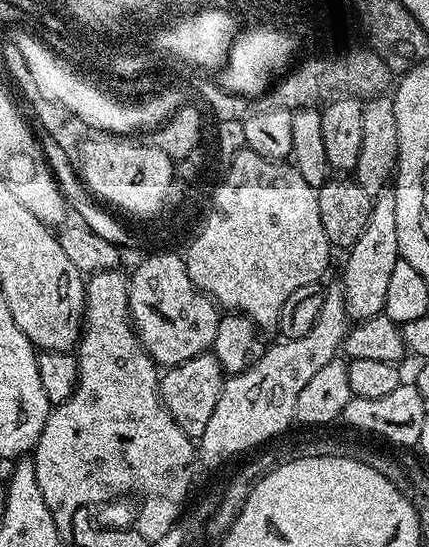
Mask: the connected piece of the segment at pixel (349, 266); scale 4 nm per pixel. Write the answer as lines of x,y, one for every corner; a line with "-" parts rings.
390,186
382,189
371,200
372,212
369,213
368,224
364,232
346,252
347,260
343,263
343,281
341,288
344,295
344,303
347,306
347,314
352,320
371,319
374,315
383,314
385,305
385,292
389,289
389,277
393,274
393,265
397,265
399,258
399,246
397,245
397,197

